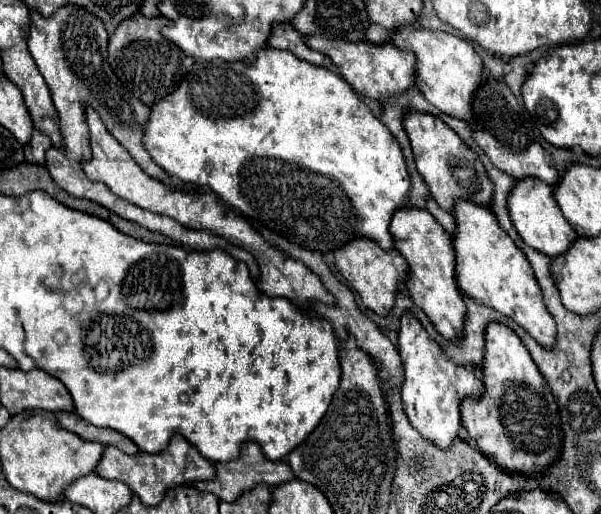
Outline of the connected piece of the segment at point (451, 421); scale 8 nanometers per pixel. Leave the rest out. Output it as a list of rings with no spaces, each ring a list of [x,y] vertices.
[[[404,314],[400,320],[400,334],[398,334],[398,352],[402,356],[404,366],[404,384],[400,388],[404,412],[410,420],[410,424],[422,434],[422,438],[434,442],[438,448],[450,448],[454,444],[454,438],[460,438],[458,432],[462,428],[462,416],[460,416],[460,404],[464,398],[478,398],[482,396],[482,372],[476,368],[464,368],[450,362],[438,344],[434,344],[426,330],[420,326],[420,322],[412,314]]]

